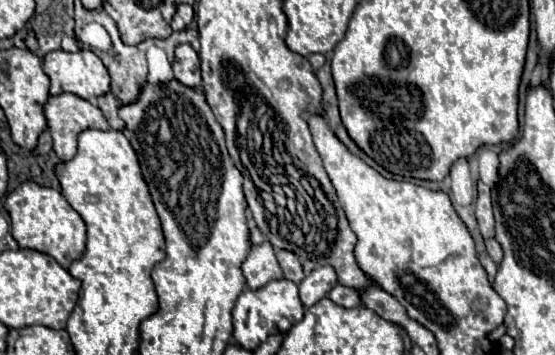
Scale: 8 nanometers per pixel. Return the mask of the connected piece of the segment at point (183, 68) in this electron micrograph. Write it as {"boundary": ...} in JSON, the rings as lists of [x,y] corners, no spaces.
{"boundary":[[[182,44],[176,48],[176,58],[174,58],[172,68],[174,68],[174,78],[178,82],[182,82],[184,86],[190,86],[190,88],[200,88],[200,84],[202,84],[200,60],[192,46]]]}

